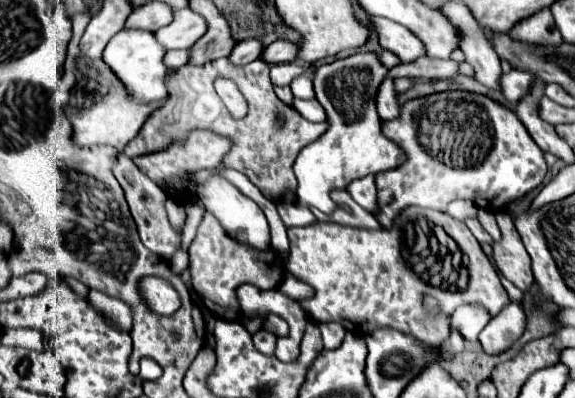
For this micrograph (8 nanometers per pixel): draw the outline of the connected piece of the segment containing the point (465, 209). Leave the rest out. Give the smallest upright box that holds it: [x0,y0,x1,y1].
[447,200,478,221]

